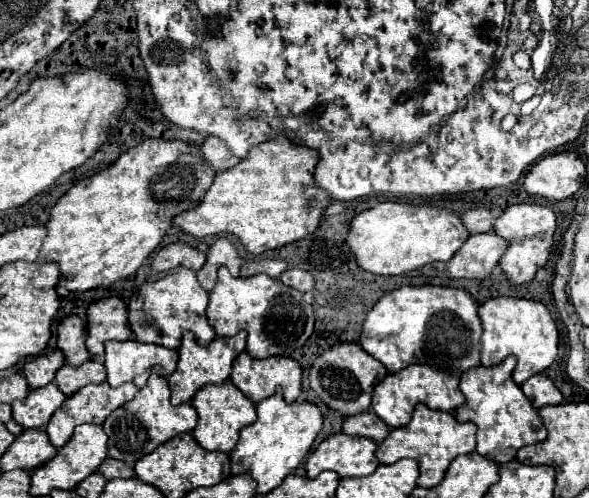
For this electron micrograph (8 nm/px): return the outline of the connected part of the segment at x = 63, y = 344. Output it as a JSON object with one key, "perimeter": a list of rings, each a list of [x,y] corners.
{"perimeter":[[[65,316],[57,326],[57,346],[65,354],[67,364],[83,364],[91,360],[91,354],[85,346],[87,322],[79,316]]]}

